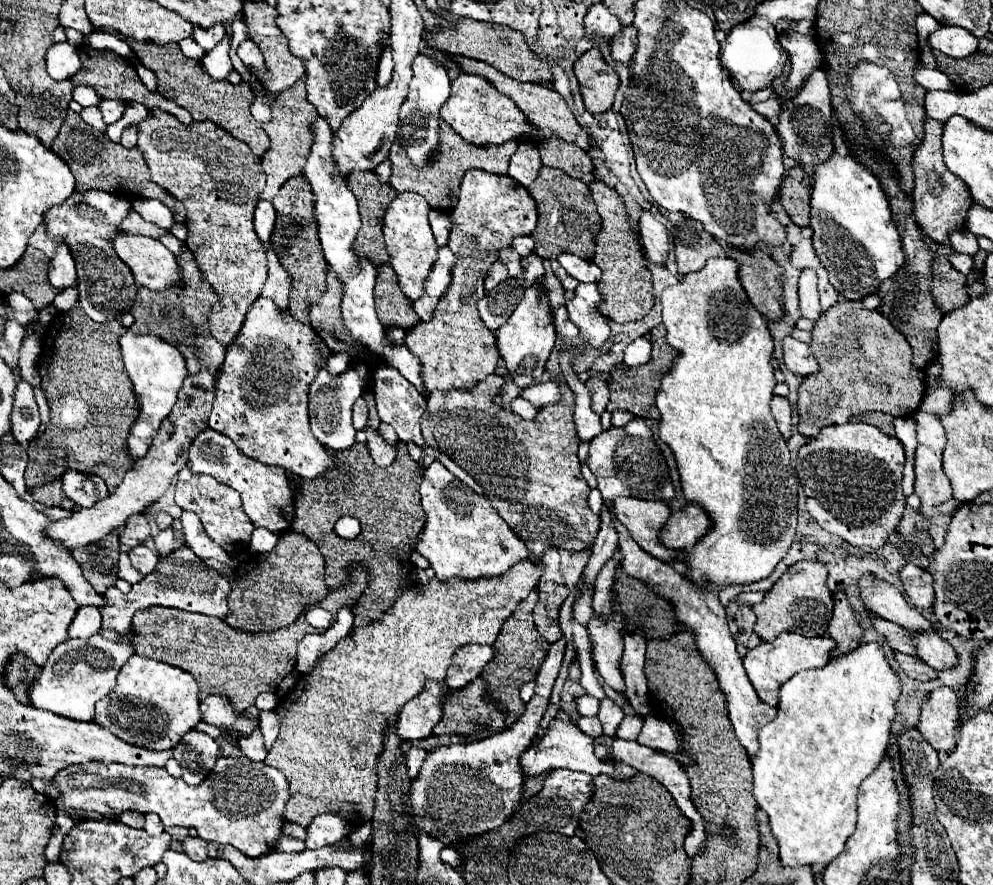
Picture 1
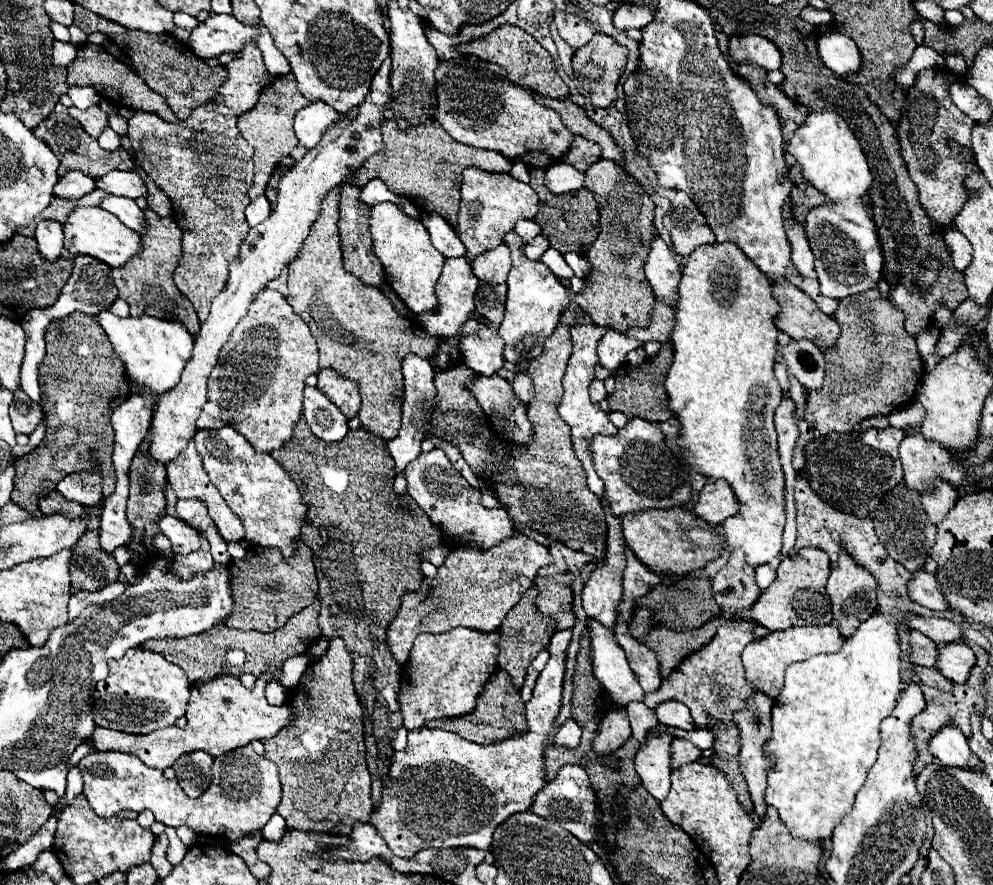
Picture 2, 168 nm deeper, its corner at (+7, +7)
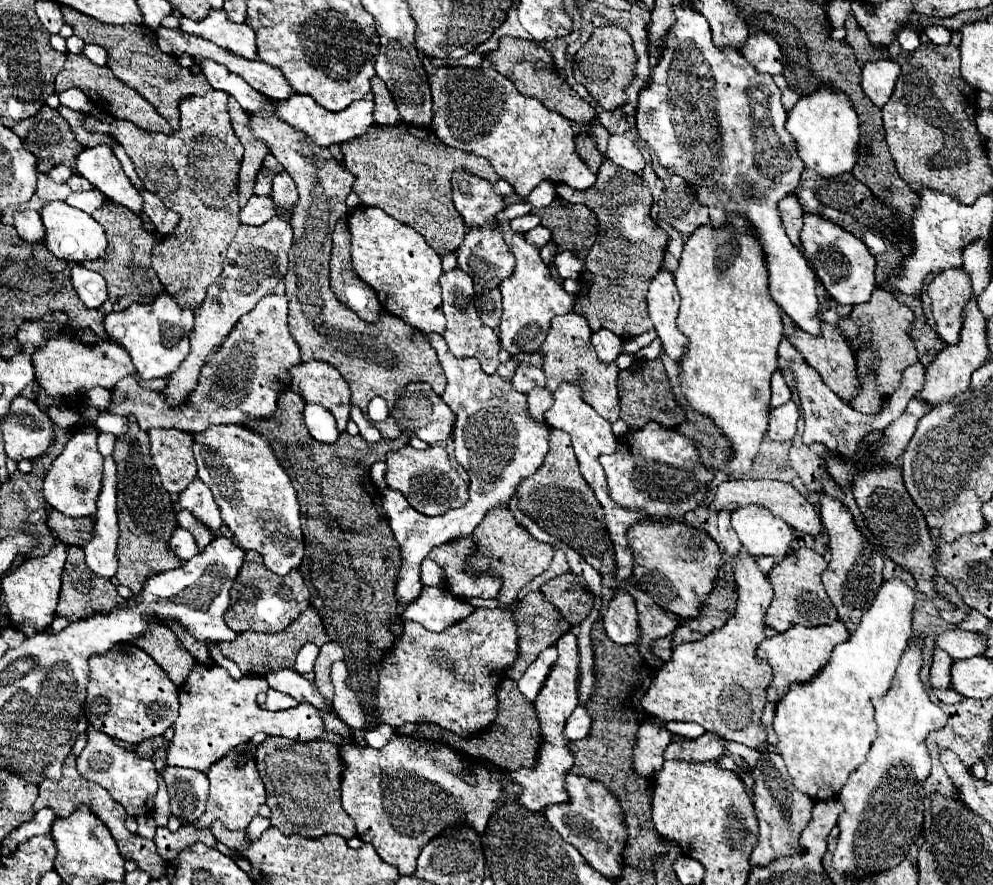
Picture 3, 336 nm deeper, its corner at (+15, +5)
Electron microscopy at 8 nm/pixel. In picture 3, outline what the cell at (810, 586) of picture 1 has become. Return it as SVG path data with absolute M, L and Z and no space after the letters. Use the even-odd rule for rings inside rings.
M797 548L789 552L781 562L777 562L767 576L769 584L773 586L773 602L767 608L765 624L777 632L785 632L795 624L803 626L833 624L837 620L837 612L821 584L821 574L825 568L827 564L823 556L809 548Z

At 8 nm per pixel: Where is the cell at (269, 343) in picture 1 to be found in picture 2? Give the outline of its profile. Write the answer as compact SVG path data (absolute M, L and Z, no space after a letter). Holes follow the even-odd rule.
M267 288L257 294L247 316L241 318L239 324L233 328L227 344L221 348L217 362L219 364L213 368L207 382L209 400L201 410L197 428L213 430L229 424L237 432L241 432L253 446L257 446L257 452L273 452L281 448L293 436L293 428L301 416L305 376L315 374L319 368L317 346L309 332L309 326L305 326L305 322L293 312L283 294Z

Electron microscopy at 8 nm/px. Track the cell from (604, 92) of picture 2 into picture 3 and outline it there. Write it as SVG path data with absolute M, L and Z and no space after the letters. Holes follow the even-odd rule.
M617 26L597 28L591 34L591 38L583 44L583 48L575 54L573 76L579 84L583 84L587 88L587 92L599 102L601 108L615 110L617 106L625 104L625 100L627 100L623 90L633 78L635 60L637 60L637 56L631 46L631 38L625 30L621 30Z

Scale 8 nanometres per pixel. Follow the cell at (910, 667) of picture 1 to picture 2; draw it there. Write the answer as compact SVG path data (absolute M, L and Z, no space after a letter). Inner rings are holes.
M915 666L913 676L917 676L915 680L921 680L927 686L933 686L937 690L945 690L949 692L953 688L953 682L947 680L945 676L941 676L941 672L937 668L923 668L923 666Z

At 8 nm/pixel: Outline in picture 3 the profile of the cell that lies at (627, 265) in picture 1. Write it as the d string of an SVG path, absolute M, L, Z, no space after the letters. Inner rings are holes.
M603 160L591 188L575 190L569 184L557 184L557 194L565 200L585 204L599 220L599 234L587 254L585 270L579 276L581 292L575 296L573 310L587 318L591 330L607 328L623 340L653 330L653 322L645 306L645 294L649 278L653 278L653 270L663 262L667 234L649 216L653 198L643 178L611 160Z

